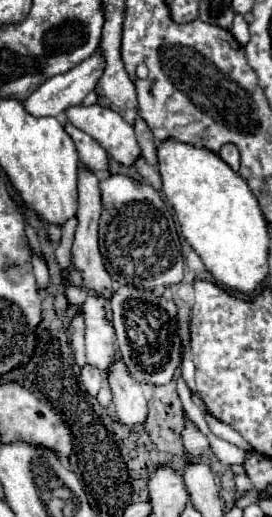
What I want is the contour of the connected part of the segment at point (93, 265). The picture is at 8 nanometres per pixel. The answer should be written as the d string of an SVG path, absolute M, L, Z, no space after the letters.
M80 168L78 172L78 228L76 228L76 236L74 236L74 246L72 246L72 254L74 254L74 264L78 270L82 270L82 278L84 278L84 288L94 288L100 294L108 294L112 296L114 288L112 288L112 278L104 268L102 262L102 254L98 250L98 220L100 220L100 180L94 172Z

